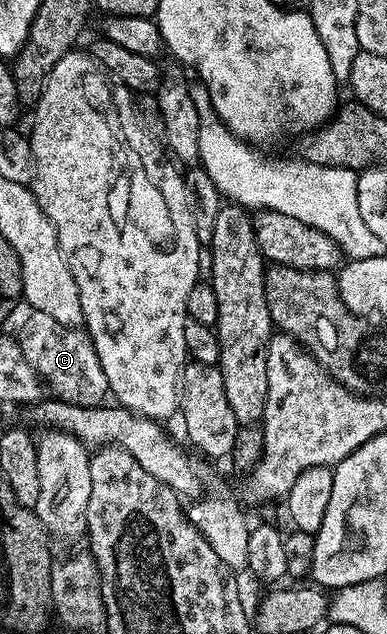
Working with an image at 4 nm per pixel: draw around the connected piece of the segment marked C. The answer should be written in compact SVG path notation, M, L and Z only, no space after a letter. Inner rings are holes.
M32 312L31 318L17 333L17 340L25 359L39 372L48 386L55 388L54 396L71 405L98 405L108 396L105 371L101 367L101 359L97 359L95 343L82 328L72 327L65 323L57 323L44 313Z

